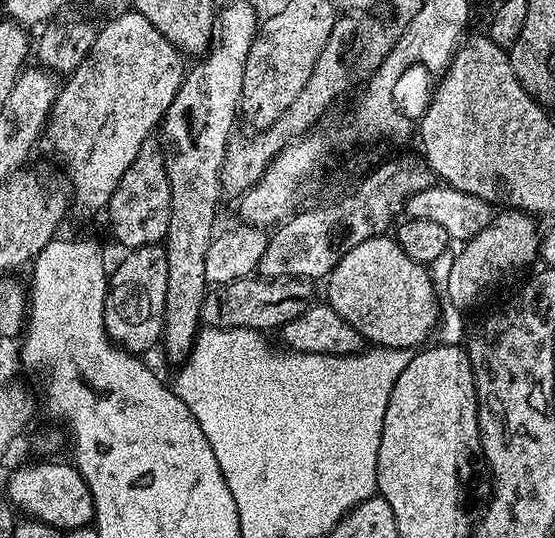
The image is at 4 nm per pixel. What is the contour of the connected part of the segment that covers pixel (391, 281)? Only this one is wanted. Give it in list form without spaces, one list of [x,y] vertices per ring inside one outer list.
[[[387,234],[375,235],[370,241],[362,241],[362,245],[354,245],[350,253],[346,253],[334,265],[334,269],[326,276],[328,283],[328,306],[342,317],[369,344],[381,347],[402,347],[405,349],[416,349],[429,342],[428,334],[435,332],[438,327],[438,306],[436,307],[437,284],[432,282],[429,268],[423,263],[414,261],[402,253],[395,238]]]

